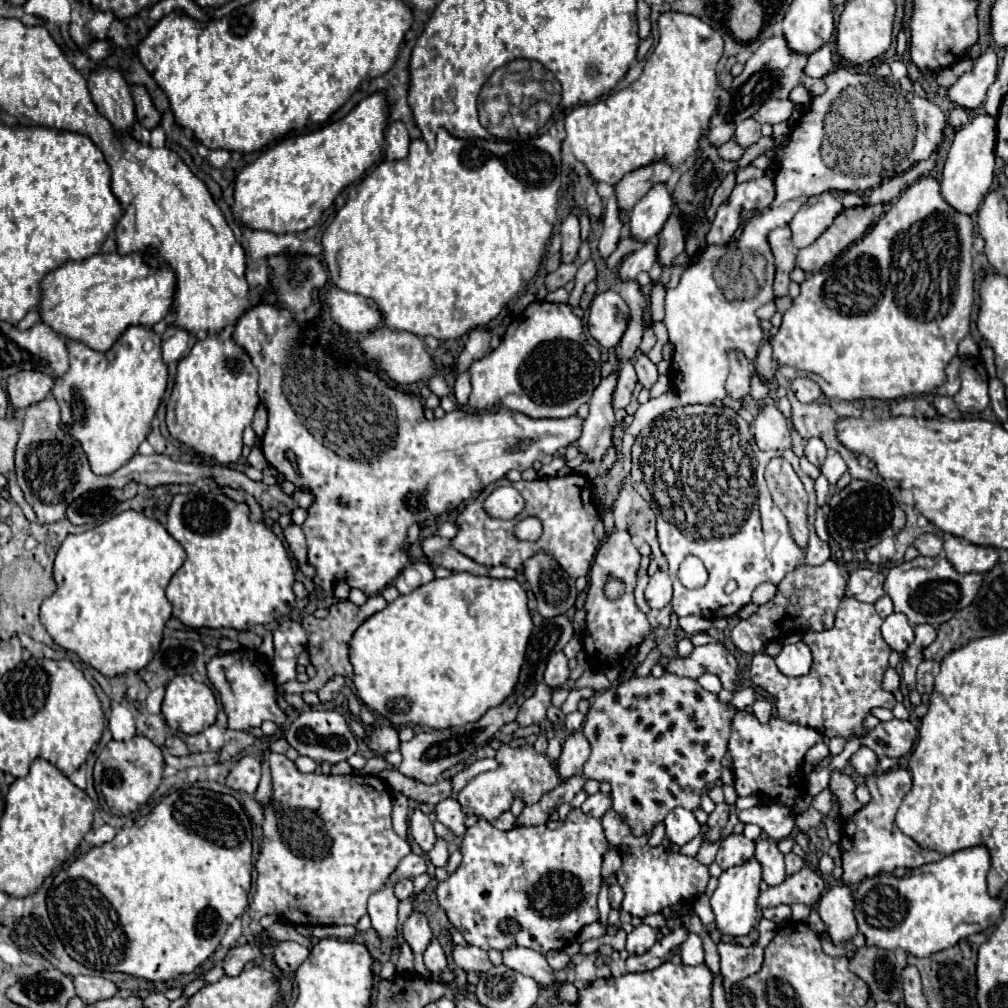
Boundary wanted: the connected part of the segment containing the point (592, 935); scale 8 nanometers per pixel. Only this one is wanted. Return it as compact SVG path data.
M596 921L596 923L592 923L592 925L586 925L582 931L580 931L580 935L578 935L578 943L584 943L584 941L588 941L588 939L598 939L598 937L602 937L602 935L606 935L606 925L602 925L600 921Z

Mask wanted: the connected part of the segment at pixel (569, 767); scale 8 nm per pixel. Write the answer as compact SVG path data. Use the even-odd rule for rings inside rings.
M580 731L572 733L562 745L562 755L558 759L558 777L560 781L568 781L570 777L582 775L582 767L590 755L590 745L584 741Z

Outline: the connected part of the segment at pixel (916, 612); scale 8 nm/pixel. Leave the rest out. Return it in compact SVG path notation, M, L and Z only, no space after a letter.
M916 557L912 561L904 561L890 569L884 591L894 601L894 611L904 613L912 625L928 623L938 629L944 621L948 621L956 611L968 607L982 585L980 573L958 573L946 557Z

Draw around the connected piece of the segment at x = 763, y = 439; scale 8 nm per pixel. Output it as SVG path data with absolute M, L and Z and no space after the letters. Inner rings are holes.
M774 403L762 407L760 413L756 415L754 437L756 437L758 449L762 449L762 451L792 449L792 437L790 437L788 421Z

